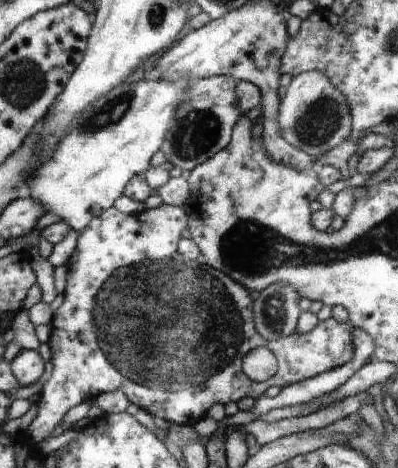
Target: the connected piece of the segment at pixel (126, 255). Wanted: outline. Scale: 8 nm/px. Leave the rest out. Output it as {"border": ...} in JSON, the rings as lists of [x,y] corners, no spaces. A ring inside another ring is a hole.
{"border":[[[162,204],[160,207],[146,209],[140,214],[132,215],[122,213],[120,210],[112,207],[104,212],[100,212],[98,217],[90,221],[83,233],[78,235],[76,249],[74,249],[74,253],[70,255],[70,259],[67,263],[68,275],[63,291],[64,300],[62,305],[56,309],[50,323],[51,331],[48,342],[51,349],[53,368],[51,377],[44,383],[44,387],[42,387],[42,391],[40,392],[40,398],[37,399],[38,410],[36,418],[33,419],[27,429],[28,437],[30,437],[32,442],[37,443],[52,436],[52,431],[62,423],[64,415],[66,415],[72,407],[82,402],[92,401],[101,393],[122,391],[130,403],[142,407],[142,409],[145,409],[154,417],[162,417],[162,419],[176,423],[176,425],[194,426],[195,423],[198,423],[198,421],[208,413],[208,409],[210,409],[214,403],[222,403],[222,405],[225,406],[228,405],[228,403],[238,403],[238,401],[244,399],[244,397],[252,397],[252,399],[255,400],[264,396],[269,387],[277,386],[278,388],[283,388],[293,383],[306,381],[306,379],[316,377],[316,375],[320,375],[320,373],[336,369],[354,357],[354,346],[351,335],[352,326],[348,322],[339,323],[334,318],[316,321],[314,329],[312,329],[310,333],[300,333],[296,330],[294,333],[290,333],[288,337],[280,337],[278,341],[266,341],[261,335],[258,335],[253,320],[253,300],[250,298],[248,289],[236,283],[231,277],[228,277],[220,270],[210,267],[201,259],[187,260],[184,259],[183,255],[180,255],[177,245],[179,239],[182,238],[182,231],[184,231],[186,227],[187,215],[183,206],[176,207]],[[262,347],[268,349],[276,358],[277,370],[269,380],[265,382],[255,382],[246,377],[242,367],[242,361],[243,357],[249,351]]]}

